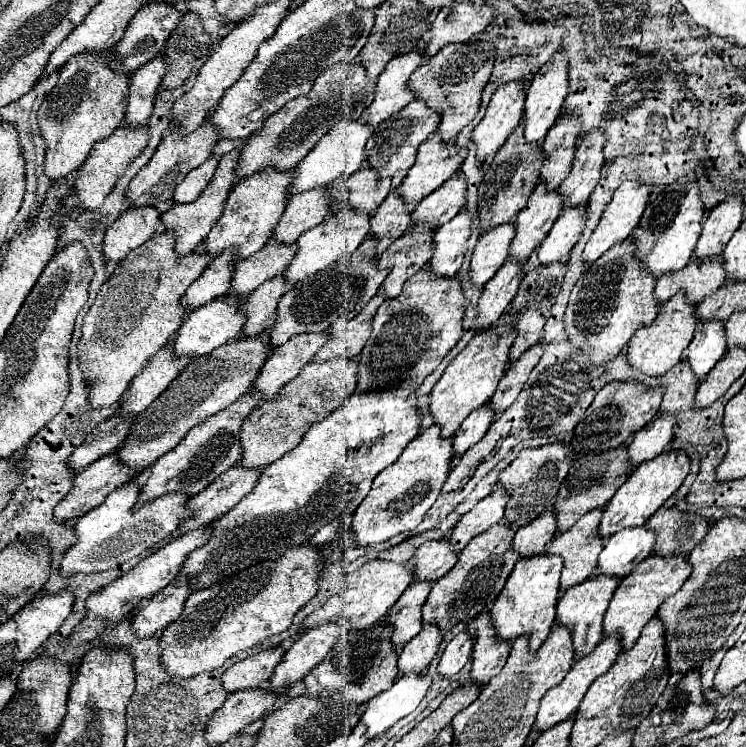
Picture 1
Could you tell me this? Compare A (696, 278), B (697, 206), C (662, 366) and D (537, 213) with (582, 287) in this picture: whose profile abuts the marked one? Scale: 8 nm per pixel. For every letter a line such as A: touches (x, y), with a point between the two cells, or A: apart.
A: touches (654, 292)
B: touches (639, 262)
C: touches (643, 326)
D: apart

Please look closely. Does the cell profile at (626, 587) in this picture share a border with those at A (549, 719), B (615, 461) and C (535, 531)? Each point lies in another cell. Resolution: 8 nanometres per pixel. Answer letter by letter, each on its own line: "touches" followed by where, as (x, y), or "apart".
A: touches (615, 635)
B: apart
C: apart

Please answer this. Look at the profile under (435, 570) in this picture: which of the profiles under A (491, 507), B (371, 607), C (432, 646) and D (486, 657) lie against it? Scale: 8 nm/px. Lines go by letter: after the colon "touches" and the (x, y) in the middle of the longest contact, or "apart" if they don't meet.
A: touches (451, 545)
B: touches (412, 569)
C: apart
D: apart

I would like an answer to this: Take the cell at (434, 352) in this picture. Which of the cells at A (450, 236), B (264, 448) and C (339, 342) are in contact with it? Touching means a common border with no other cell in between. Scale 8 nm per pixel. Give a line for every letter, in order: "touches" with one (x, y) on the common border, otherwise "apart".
A: touches (439, 273)
B: touches (357, 372)
C: touches (370, 328)

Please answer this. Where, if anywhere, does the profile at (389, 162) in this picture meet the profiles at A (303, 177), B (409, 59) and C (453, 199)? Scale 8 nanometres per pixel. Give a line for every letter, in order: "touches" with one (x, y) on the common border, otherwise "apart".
A: touches (366, 144)
B: touches (395, 112)
C: apart

